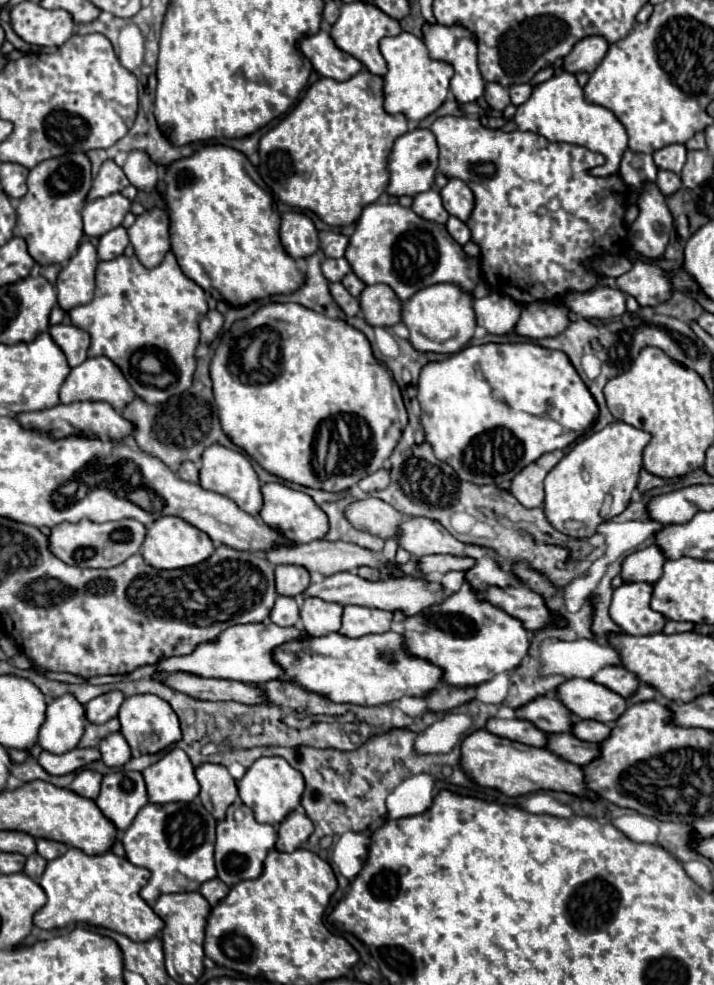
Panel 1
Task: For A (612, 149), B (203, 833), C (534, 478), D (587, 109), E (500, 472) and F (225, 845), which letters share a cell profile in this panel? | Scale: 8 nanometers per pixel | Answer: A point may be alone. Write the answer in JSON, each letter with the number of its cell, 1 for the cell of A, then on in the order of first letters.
{"A":1,"B":2,"C":3,"D":1,"E":4,"F":5}

